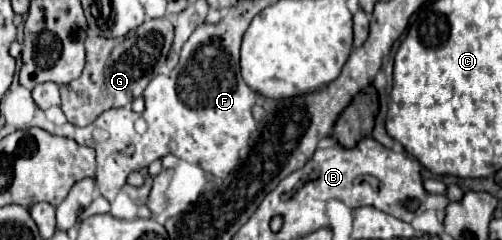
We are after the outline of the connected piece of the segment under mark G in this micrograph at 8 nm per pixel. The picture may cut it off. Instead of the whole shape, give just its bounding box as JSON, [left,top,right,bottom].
[61,16,173,126]

